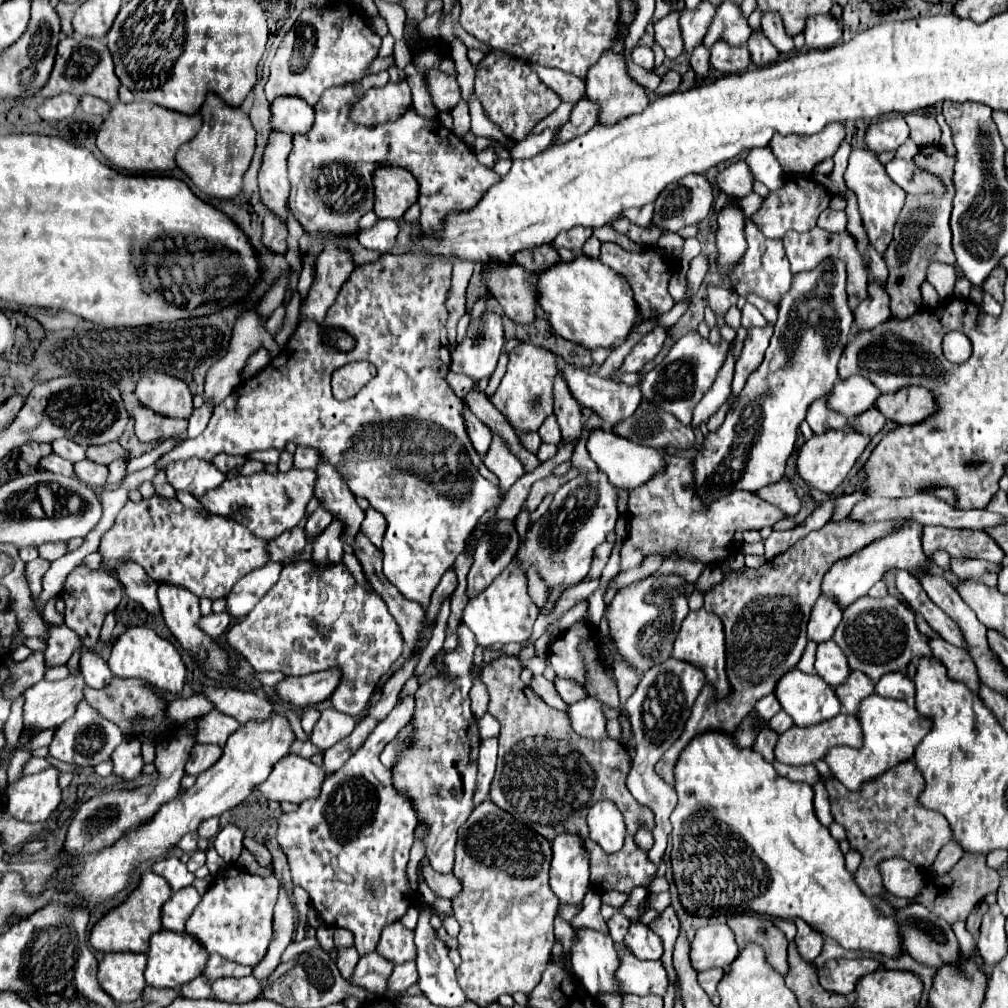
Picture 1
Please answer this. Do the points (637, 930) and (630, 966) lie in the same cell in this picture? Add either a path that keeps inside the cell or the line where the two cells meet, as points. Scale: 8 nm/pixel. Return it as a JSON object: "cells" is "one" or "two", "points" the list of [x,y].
{"cells":"two","points":[[623,947],[628,949],[628,951],[631,951],[631,954],[634,954],[637,958],[640,958],[641,960],[662,960]]}

